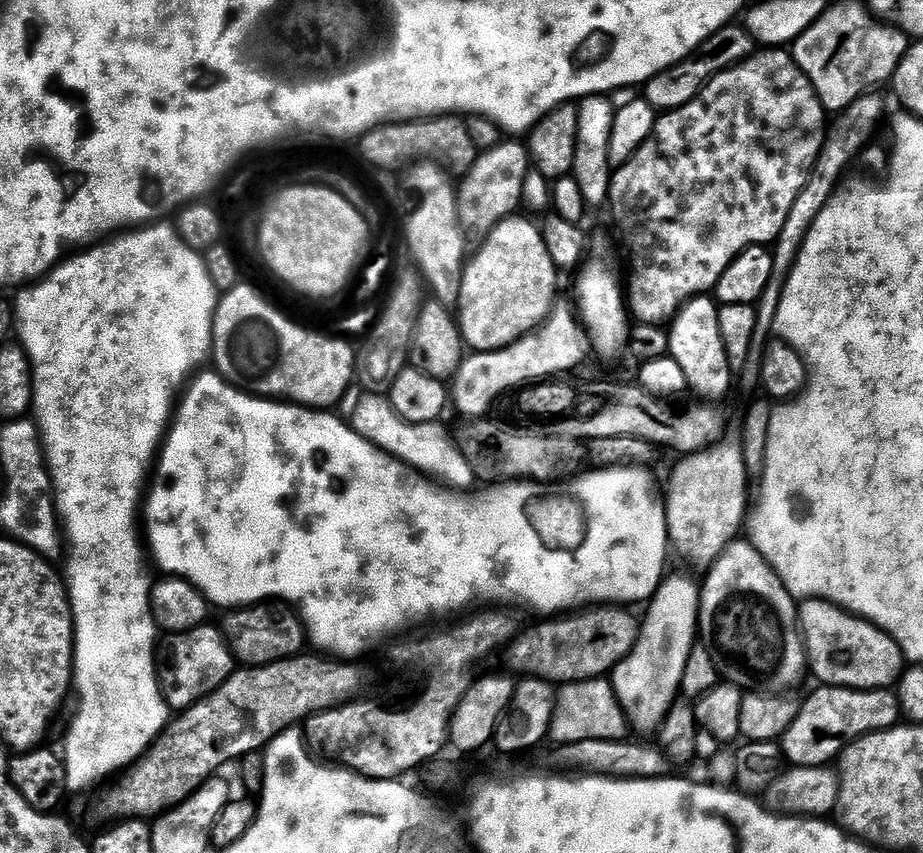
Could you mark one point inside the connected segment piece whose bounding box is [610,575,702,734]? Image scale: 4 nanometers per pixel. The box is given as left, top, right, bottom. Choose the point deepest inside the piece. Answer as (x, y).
(647, 681)

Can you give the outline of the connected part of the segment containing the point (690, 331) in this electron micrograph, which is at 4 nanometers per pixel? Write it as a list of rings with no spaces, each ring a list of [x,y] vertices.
[[[693,298],[680,309],[671,321],[672,332],[668,336],[668,352],[672,359],[682,366],[686,374],[688,388],[696,391],[701,401],[716,402],[732,388],[733,361],[728,359],[728,348],[724,345],[725,333],[720,332],[720,316],[716,313],[717,305],[708,298]]]

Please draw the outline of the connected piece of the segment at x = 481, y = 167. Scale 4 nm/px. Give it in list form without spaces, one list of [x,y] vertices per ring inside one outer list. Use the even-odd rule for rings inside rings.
[[[502,142],[496,148],[481,151],[477,155],[472,169],[463,177],[456,197],[460,229],[469,245],[479,246],[492,233],[494,226],[517,211],[523,201],[523,183],[530,169],[528,150],[523,143],[508,144]]]

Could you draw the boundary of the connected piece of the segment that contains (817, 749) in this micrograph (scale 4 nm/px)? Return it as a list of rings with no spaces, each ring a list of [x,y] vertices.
[[[817,687],[817,692],[801,703],[790,730],[782,737],[782,756],[798,768],[822,768],[831,765],[854,740],[870,732],[884,732],[901,723],[900,697],[887,688],[859,692],[857,688]]]

